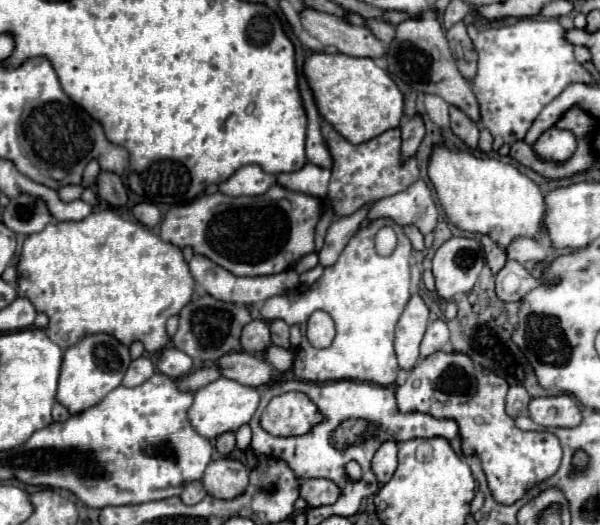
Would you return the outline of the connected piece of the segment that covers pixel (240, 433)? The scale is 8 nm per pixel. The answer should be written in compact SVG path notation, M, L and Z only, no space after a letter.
M244 424L244 426L240 426L236 430L236 446L240 450L246 450L250 446L250 438L252 438L252 434L250 434L250 426L248 424Z

